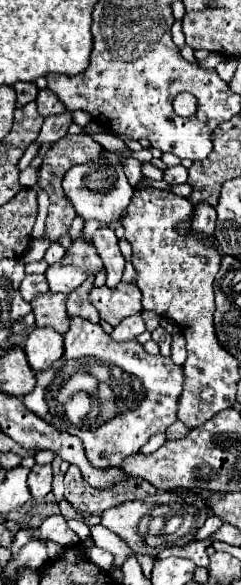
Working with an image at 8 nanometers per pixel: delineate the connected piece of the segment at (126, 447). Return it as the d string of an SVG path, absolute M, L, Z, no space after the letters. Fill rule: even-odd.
M72 317L72 319L70 319L70 329L68 329L68 333L64 335L64 341L66 341L66 347L70 347L70 349L68 349L68 359L94 357L94 359L104 361L104 363L108 363L108 365L116 365L116 367L120 367L122 371L126 371L126 373L130 373L130 375L140 377L140 379L142 379L142 385L144 385L144 389L146 389L146 395L144 395L144 399L142 399L142 407L140 407L140 409L130 409L130 411L118 413L118 415L114 415L112 419L108 419L106 423L102 423L102 425L92 425L92 427L72 425L70 421L66 421L66 419L62 419L62 417L54 415L54 413L50 411L50 407L48 407L48 399L46 399L46 395L44 395L44 391L48 391L48 387L44 387L44 385L48 385L48 383L51 384L54 381L54 379L50 381L50 377L52 376L48 376L48 370L44 372L37 372L38 381L36 381L36 389L24 397L24 403L26 403L26 407L28 407L30 411L34 411L40 419L46 419L46 423L50 423L50 425L58 427L60 431L68 431L70 435L80 437L80 439L82 439L82 443L84 443L84 447L86 447L86 457L88 457L88 461L90 461L94 467L98 467L98 469L106 469L106 467L120 467L120 465L122 465L122 461L124 461L128 455L138 453L138 451L140 451L140 447L142 447L142 445L144 445L144 443L146 443L152 435L156 435L156 433L164 433L164 431L166 431L166 427L168 427L168 425L172 425L172 423L176 421L176 401L178 401L178 395L180 395L180 391L182 391L182 381L184 381L182 367L174 365L170 357L162 357L162 355L148 355L148 353L142 349L142 345L140 345L138 341L116 343L116 341L112 341L112 339L110 339L110 335L106 335L106 333L104 333L104 329L102 329L98 323L90 323L88 319L80 319L80 317Z

